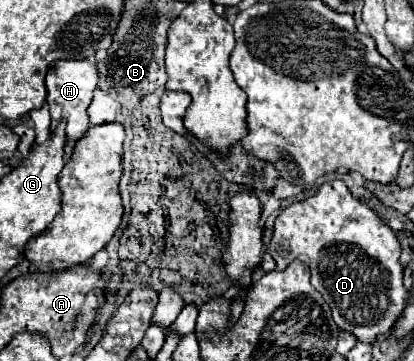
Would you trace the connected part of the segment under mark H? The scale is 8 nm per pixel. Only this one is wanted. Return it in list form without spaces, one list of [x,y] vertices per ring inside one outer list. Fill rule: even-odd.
[[[58,60],[52,64],[52,68],[46,74],[46,90],[48,90],[46,104],[50,106],[50,114],[52,114],[52,128],[64,118],[68,144],[76,144],[76,140],[82,138],[84,132],[88,130],[86,110],[90,106],[96,84],[98,84],[98,68],[88,60]]]

